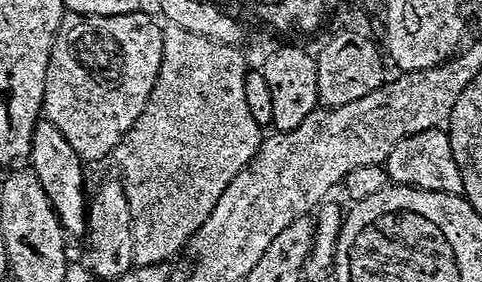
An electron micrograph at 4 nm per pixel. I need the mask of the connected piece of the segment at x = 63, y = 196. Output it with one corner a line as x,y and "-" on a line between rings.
47,119
37,120
32,132
30,168
36,172
38,179
42,179
42,187
46,195
50,195
50,203
56,208
56,214
65,234
83,234
86,229
85,166
74,151
74,147
66,143
66,135
62,135
62,131
58,131
58,127
54,127
54,123
50,123

